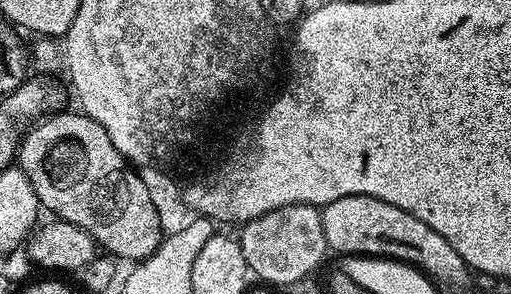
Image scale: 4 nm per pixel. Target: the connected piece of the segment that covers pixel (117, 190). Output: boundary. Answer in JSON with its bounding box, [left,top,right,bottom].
[18,111,163,262]

